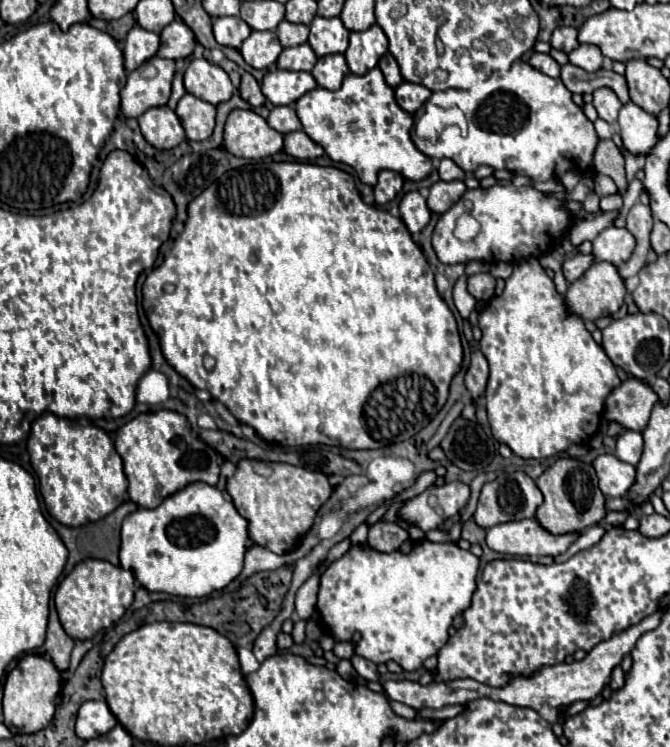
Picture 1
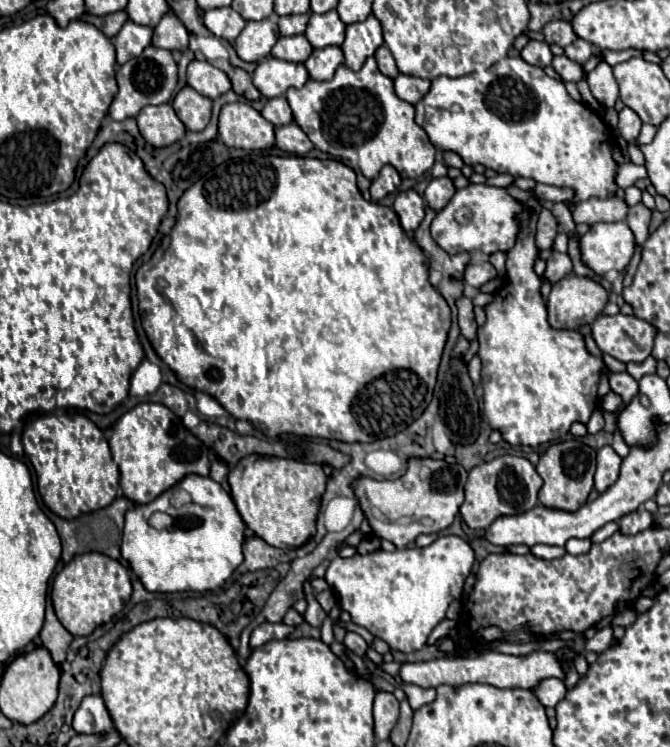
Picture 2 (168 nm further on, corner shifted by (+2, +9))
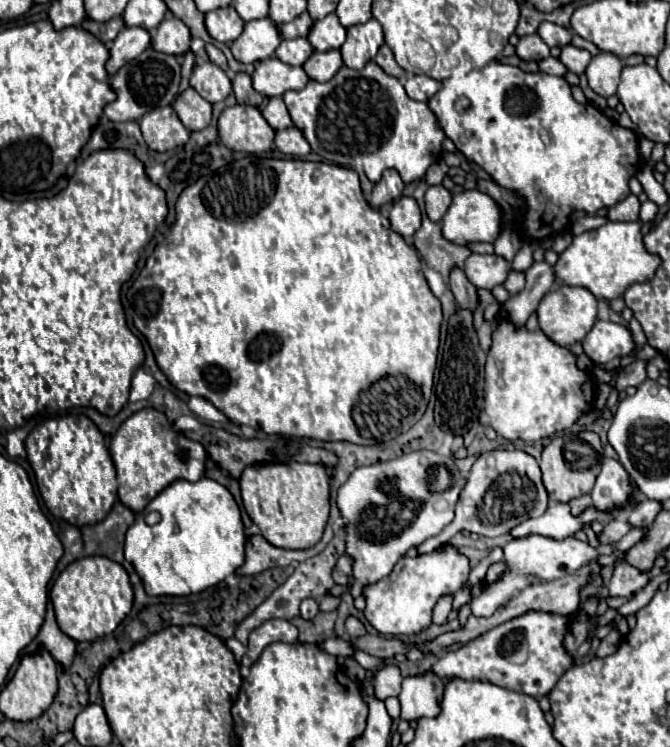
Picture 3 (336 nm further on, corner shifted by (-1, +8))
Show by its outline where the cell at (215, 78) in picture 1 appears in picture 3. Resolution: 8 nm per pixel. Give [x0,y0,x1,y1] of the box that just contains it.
[191,63,231,103]

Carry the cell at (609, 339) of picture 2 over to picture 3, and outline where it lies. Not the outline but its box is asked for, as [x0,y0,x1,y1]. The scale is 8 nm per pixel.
[583,321,633,365]

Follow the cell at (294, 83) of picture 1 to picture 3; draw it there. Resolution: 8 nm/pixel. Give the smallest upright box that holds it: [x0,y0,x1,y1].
[251,57,309,97]

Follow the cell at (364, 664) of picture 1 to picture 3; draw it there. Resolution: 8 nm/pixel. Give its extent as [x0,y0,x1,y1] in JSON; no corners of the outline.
[345,617,367,637]

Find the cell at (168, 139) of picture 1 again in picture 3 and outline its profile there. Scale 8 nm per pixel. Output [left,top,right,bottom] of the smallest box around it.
[139,107,189,153]

